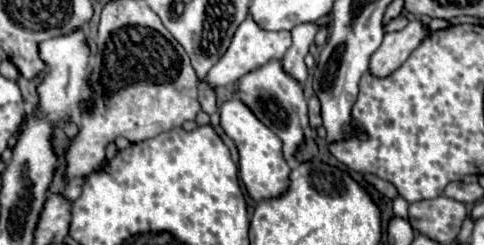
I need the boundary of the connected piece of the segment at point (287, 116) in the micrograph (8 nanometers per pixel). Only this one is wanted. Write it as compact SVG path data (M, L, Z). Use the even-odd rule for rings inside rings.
M269 60L261 68L255 68L253 72L247 72L243 78L235 84L235 96L271 130L275 132L283 142L283 154L285 158L293 158L299 144L303 142L303 130L309 126L307 122L307 100L303 96L301 84L291 78L285 70L281 60Z

